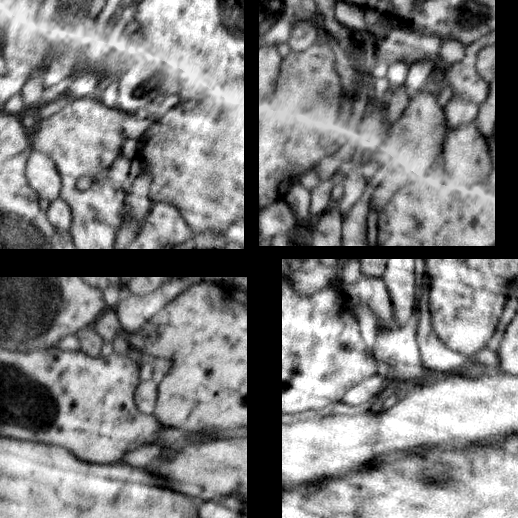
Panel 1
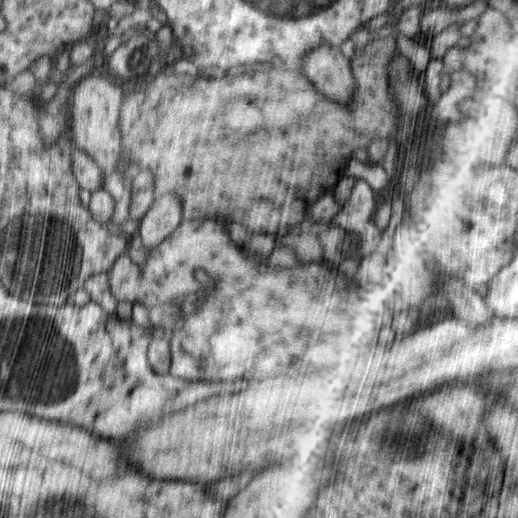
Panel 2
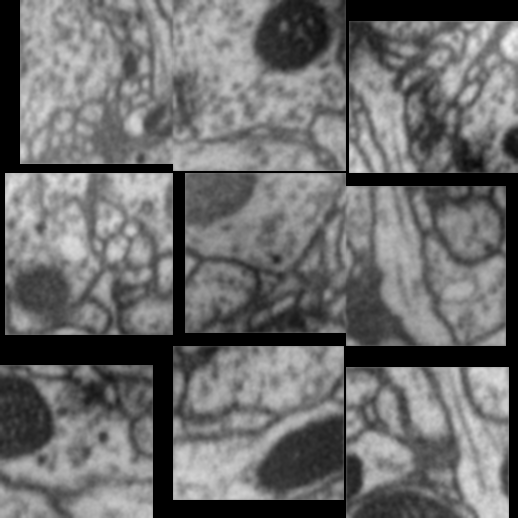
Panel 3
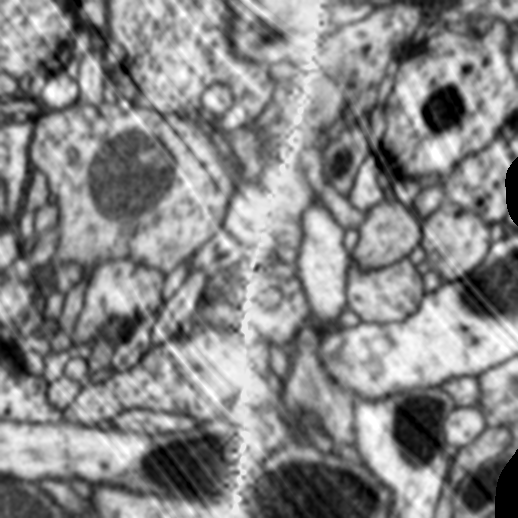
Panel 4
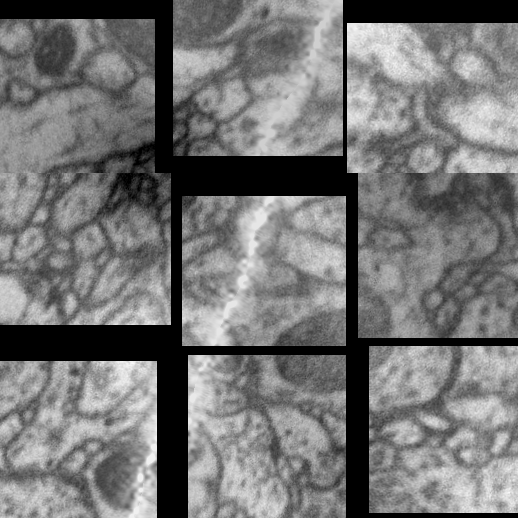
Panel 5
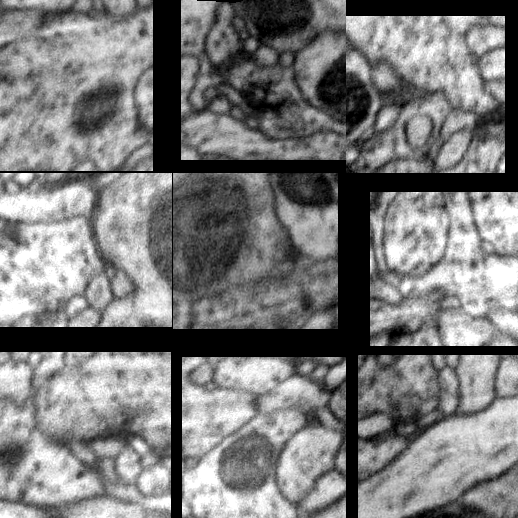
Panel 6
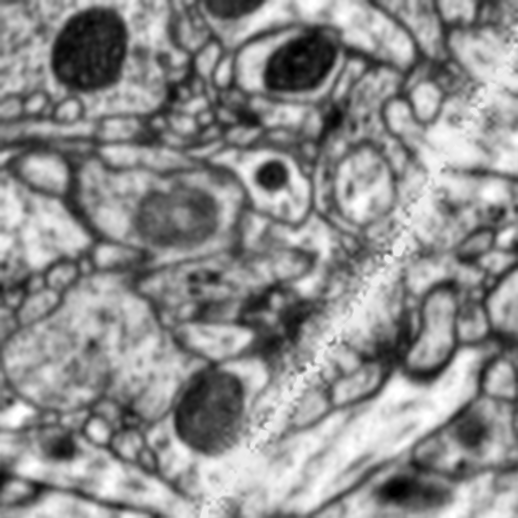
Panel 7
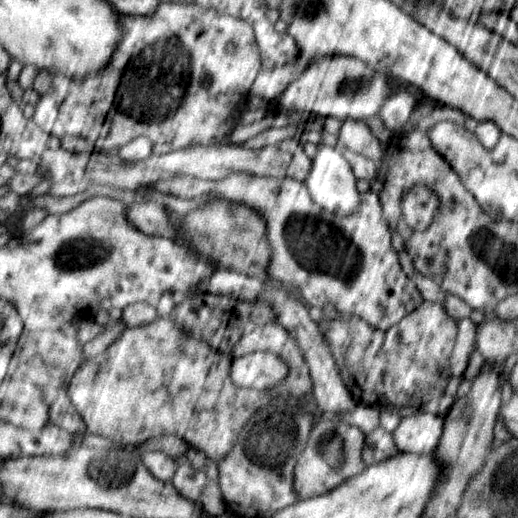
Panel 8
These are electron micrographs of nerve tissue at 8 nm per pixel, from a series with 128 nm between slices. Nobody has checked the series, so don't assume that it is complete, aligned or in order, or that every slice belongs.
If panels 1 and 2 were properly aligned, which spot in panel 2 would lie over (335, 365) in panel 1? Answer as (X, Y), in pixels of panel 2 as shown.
(339, 324)

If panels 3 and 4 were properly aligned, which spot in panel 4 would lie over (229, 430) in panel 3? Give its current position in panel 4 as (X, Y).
(119, 422)

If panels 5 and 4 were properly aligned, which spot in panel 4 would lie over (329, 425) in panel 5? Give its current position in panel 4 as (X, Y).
(102, 102)

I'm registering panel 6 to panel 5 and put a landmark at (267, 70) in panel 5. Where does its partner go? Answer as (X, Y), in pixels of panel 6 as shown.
(320, 499)

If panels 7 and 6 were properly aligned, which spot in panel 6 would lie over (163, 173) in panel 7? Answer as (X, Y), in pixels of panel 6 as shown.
(183, 180)

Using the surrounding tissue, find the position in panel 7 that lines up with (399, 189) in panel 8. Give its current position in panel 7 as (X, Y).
(337, 176)

